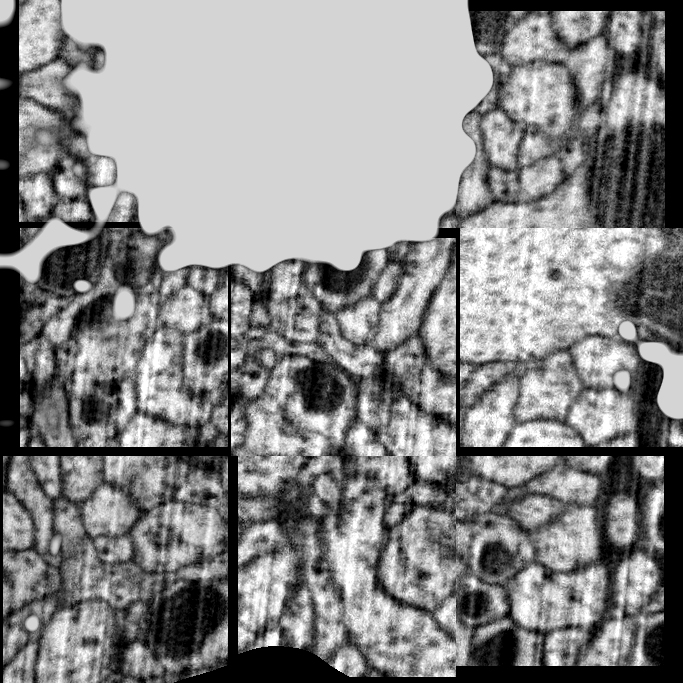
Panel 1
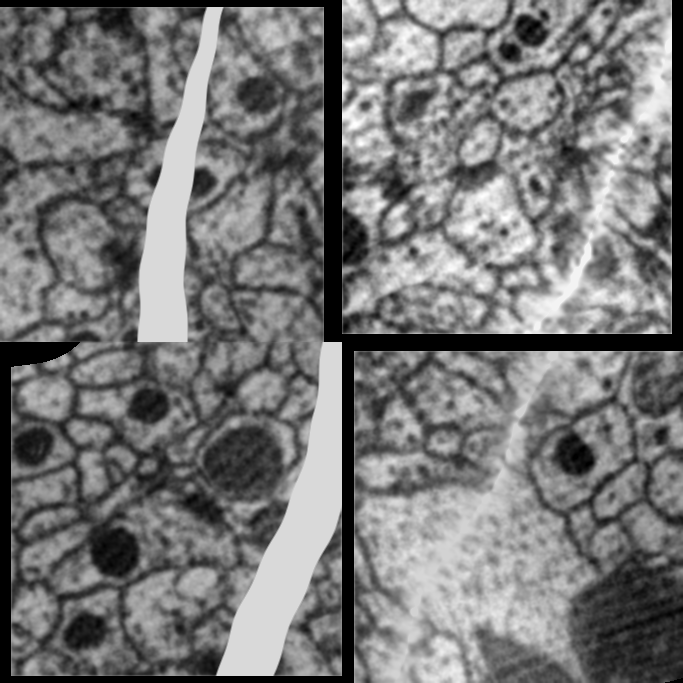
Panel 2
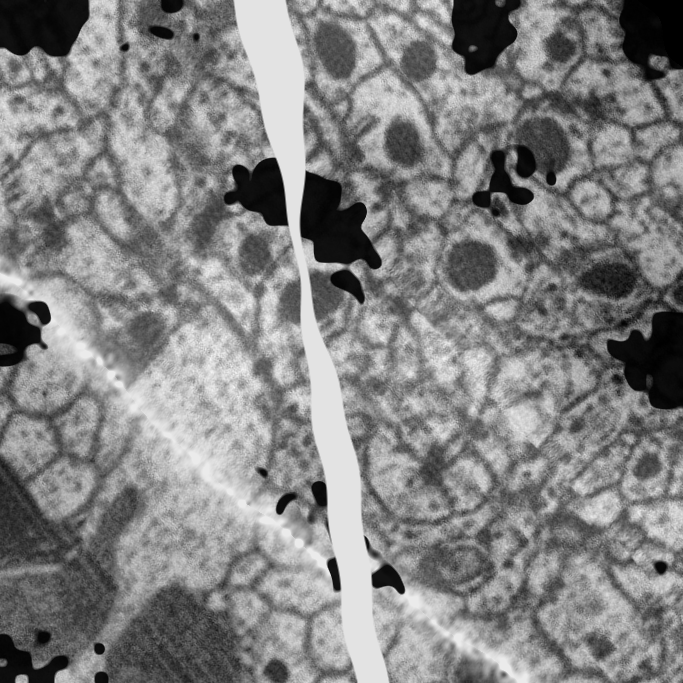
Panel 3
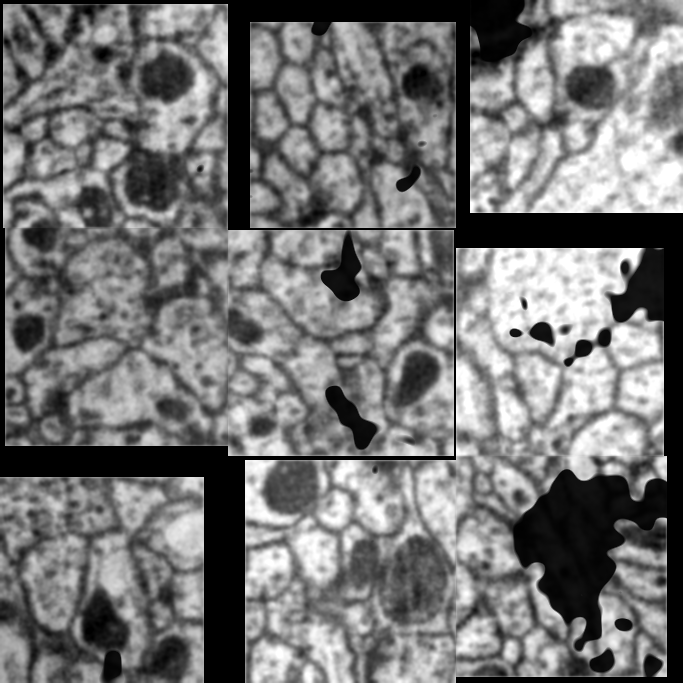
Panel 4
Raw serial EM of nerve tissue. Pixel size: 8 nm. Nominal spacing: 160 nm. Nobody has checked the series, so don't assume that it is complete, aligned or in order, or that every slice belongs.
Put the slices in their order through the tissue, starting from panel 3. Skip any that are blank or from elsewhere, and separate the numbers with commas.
3, 2, 1, 4

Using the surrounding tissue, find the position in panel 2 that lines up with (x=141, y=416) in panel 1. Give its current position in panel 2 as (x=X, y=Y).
(x=132, y=592)

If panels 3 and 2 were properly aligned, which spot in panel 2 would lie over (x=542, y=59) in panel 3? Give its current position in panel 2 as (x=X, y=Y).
(x=156, y=432)

